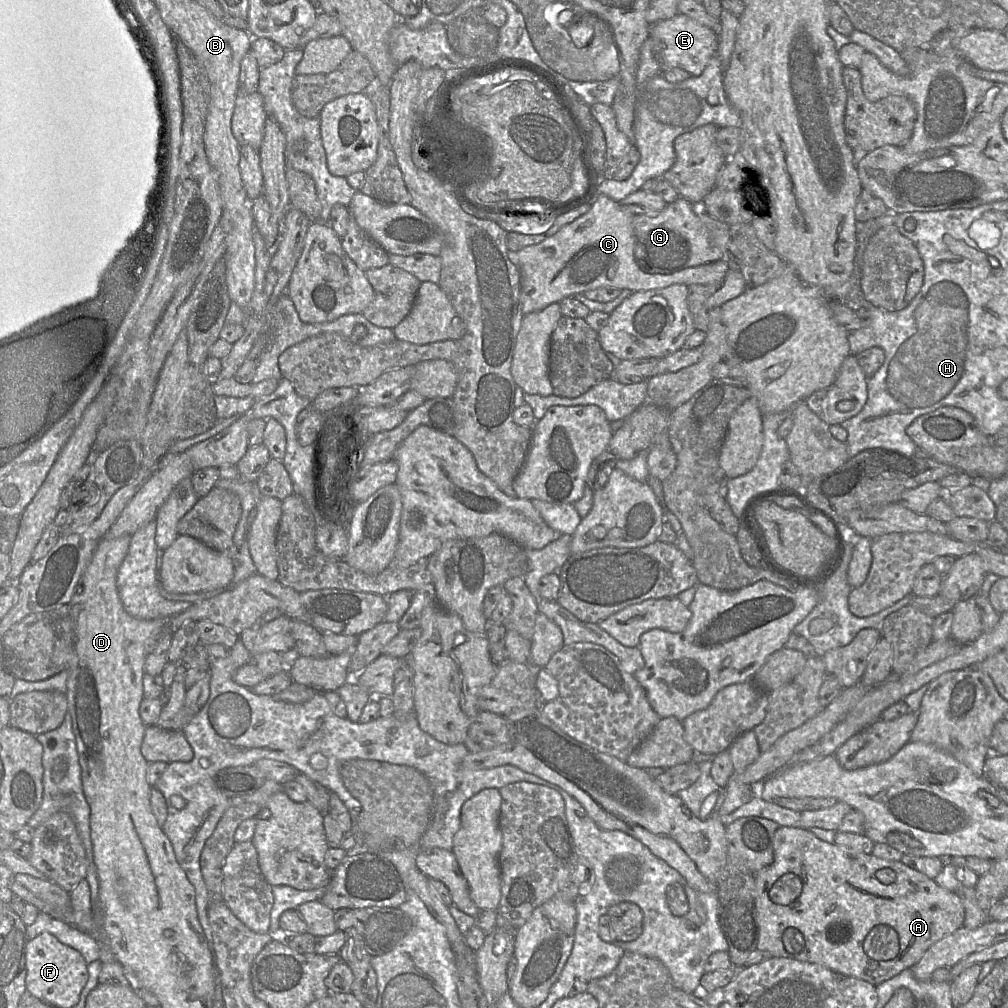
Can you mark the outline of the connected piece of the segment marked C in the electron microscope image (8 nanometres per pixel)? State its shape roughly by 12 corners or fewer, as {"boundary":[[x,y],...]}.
{"boundary":[[606,195],[519,250],[523,315],[602,286],[723,283],[727,259],[672,274],[634,258],[633,215]]}

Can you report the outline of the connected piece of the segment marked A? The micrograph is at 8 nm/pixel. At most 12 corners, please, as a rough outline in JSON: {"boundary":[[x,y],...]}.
{"boundary":[[778,827],[757,950],[874,986],[962,927],[901,861]]}

